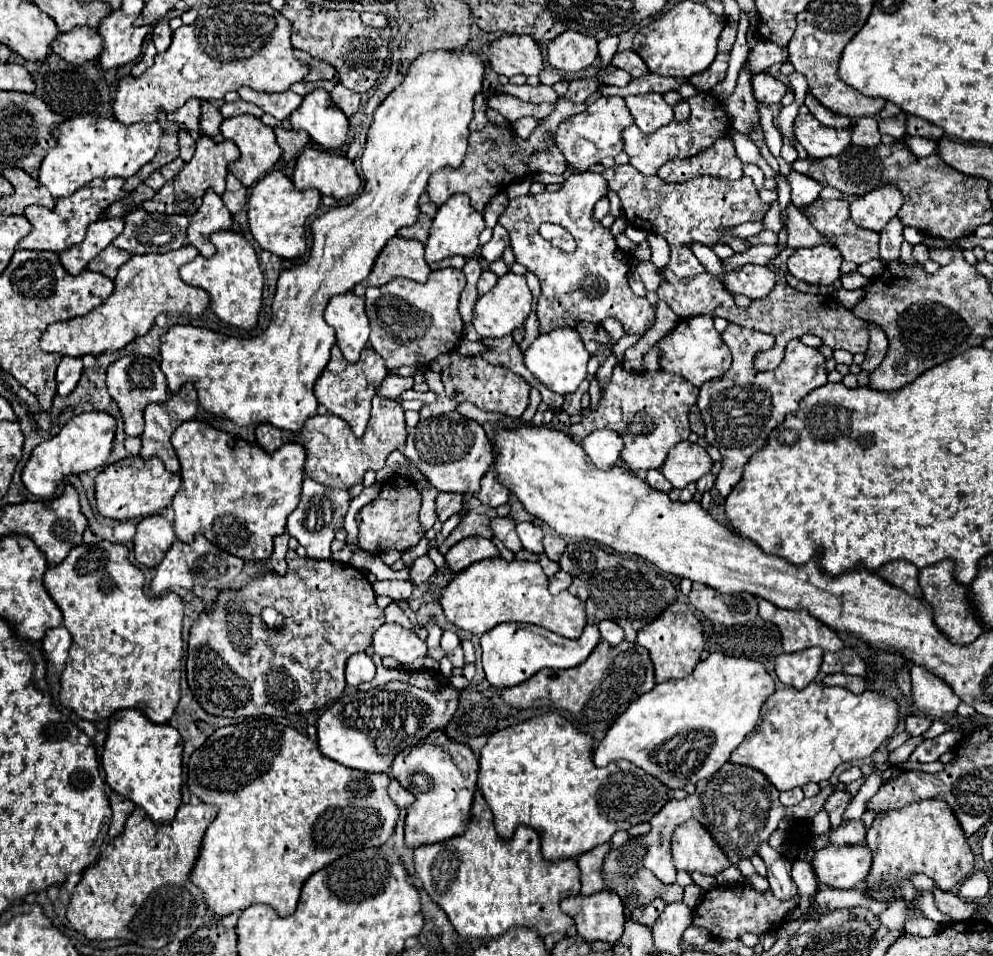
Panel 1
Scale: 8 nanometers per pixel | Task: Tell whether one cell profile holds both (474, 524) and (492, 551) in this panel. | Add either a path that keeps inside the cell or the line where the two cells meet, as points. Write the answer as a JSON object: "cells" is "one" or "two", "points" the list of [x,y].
{"cells":"two","points":[[481,537],[485,537],[485,539],[491,539]]}

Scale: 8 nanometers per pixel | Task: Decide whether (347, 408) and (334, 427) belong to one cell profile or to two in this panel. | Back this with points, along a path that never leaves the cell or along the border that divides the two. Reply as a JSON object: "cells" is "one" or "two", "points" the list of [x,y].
{"cells":"two","points":[[327,412],[344,419],[349,423],[353,433],[357,437],[362,437],[365,434],[370,419],[372,400],[376,394]]}

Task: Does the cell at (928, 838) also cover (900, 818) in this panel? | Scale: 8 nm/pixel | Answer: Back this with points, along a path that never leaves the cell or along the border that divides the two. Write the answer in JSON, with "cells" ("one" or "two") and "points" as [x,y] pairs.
{"cells":"one","points":[[915,826]]}

